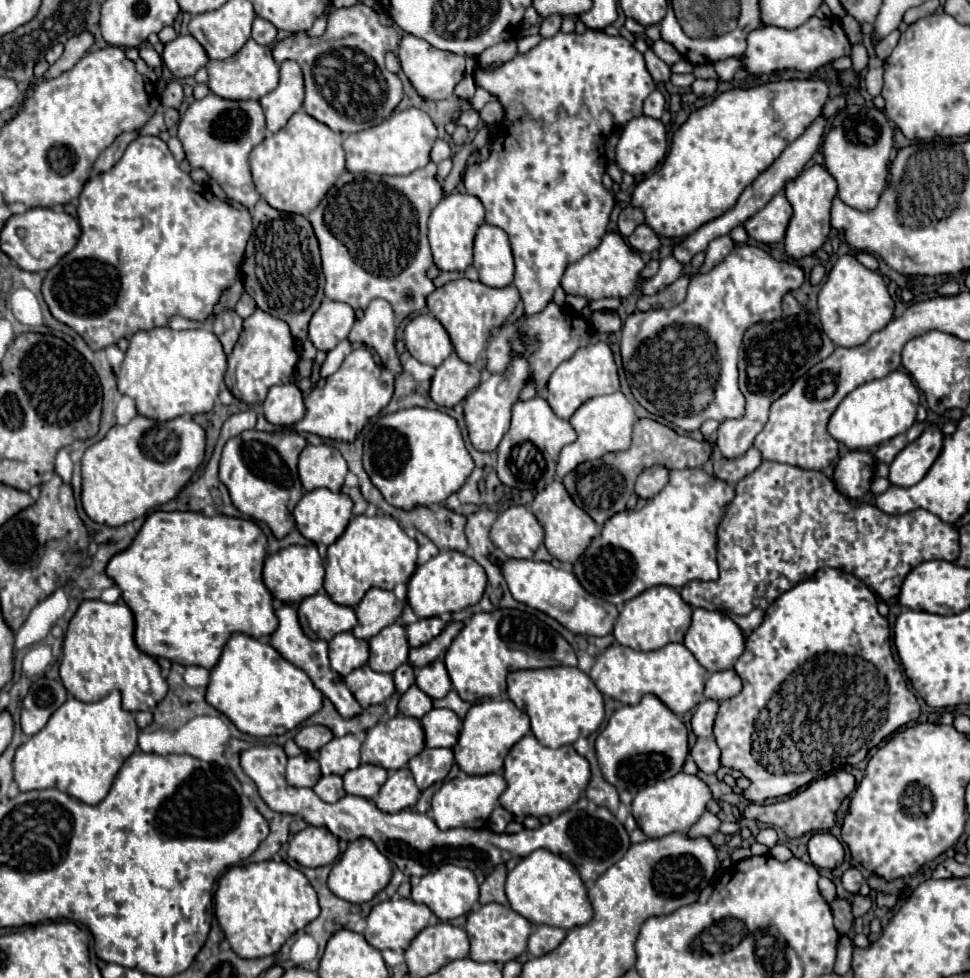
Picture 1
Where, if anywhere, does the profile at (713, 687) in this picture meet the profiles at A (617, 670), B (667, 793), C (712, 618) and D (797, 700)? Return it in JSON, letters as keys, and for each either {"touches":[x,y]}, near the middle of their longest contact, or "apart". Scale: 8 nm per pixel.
{"A":{"touches":[704,686]},"B":"apart","C":{"touches":[720,671]},"D":{"touches":[741,686]}}

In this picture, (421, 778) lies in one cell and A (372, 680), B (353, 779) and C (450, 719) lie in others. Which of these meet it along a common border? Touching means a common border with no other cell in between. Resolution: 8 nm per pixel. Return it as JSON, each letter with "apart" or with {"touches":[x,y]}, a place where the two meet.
{"A":"apart","B":"apart","C":{"touches":[438,747]}}

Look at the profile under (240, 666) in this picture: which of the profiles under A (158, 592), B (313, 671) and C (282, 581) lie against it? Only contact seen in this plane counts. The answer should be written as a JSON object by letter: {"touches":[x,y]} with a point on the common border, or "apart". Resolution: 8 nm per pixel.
{"A":{"touches":[229,638]},"B":{"touches":[296,666]},"C":"apart"}

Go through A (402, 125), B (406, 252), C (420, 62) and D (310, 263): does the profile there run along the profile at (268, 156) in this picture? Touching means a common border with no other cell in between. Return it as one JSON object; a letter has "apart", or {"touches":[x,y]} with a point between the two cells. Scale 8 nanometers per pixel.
{"A":{"touches":[344,152]},"B":{"touches":[326,193]},"C":"apart","D":{"touches":[282,211]}}

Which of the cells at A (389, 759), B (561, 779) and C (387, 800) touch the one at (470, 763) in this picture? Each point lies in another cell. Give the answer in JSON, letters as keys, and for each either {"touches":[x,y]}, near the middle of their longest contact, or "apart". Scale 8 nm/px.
{"A":"apart","B":{"touches":[511,748]},"C":"apart"}

